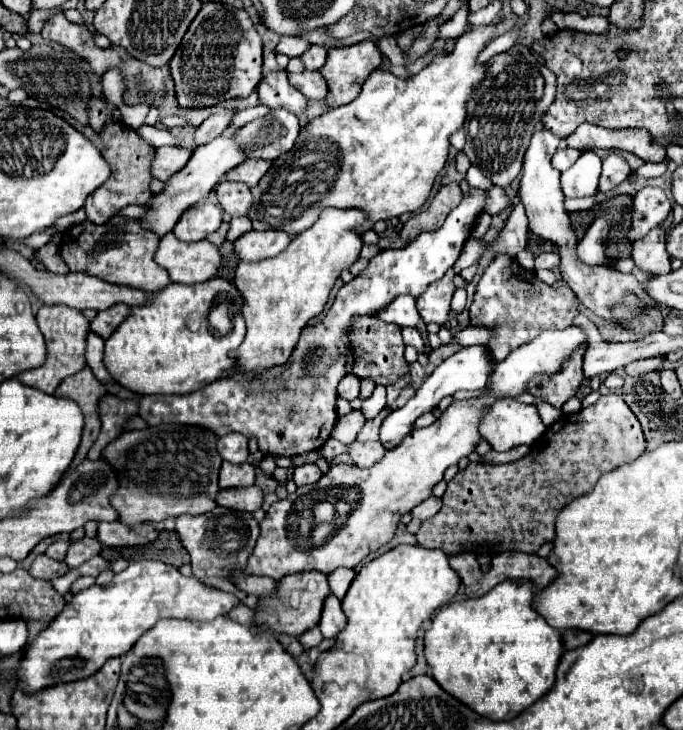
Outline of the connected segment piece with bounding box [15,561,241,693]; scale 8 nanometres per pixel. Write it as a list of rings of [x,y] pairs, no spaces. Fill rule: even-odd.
[[[133,561],[125,571],[115,573],[107,585],[93,585],[79,591],[63,613],[45,627],[37,639],[25,649],[15,679],[29,693],[55,683],[85,679],[99,671],[109,657],[121,657],[137,639],[149,631],[159,619],[197,619],[211,621],[227,615],[241,601],[227,591],[205,585],[195,577],[185,577],[173,565],[161,561]]]

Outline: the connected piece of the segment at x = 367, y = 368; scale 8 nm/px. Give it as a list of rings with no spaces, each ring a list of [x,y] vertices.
[[[355,317],[355,327],[353,327],[353,373],[361,379],[371,377],[375,383],[389,385],[397,381],[401,375],[409,371],[409,363],[403,357],[403,339],[401,339],[401,327],[391,325],[381,321],[379,317]]]

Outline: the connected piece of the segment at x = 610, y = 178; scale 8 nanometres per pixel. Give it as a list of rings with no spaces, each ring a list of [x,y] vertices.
[[[617,153],[607,155],[603,159],[603,173],[599,179],[599,191],[611,191],[619,183],[623,183],[629,177],[629,173],[631,173],[631,169],[621,155],[617,155]]]

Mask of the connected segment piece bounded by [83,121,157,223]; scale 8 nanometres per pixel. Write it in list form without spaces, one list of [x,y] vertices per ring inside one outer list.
[[[119,121],[105,123],[105,127],[101,131],[101,137],[105,141],[103,157],[107,157],[107,161],[111,161],[113,173],[107,179],[107,183],[103,183],[91,195],[91,201],[85,201],[85,205],[83,205],[83,209],[87,213],[87,219],[91,223],[105,223],[113,215],[121,213],[121,209],[127,207],[127,205],[147,205],[153,199],[153,191],[149,189],[149,185],[153,181],[151,163],[155,159],[157,149],[151,147],[149,143],[145,143],[135,129],[131,129],[131,127],[127,127],[125,123],[119,123]]]

